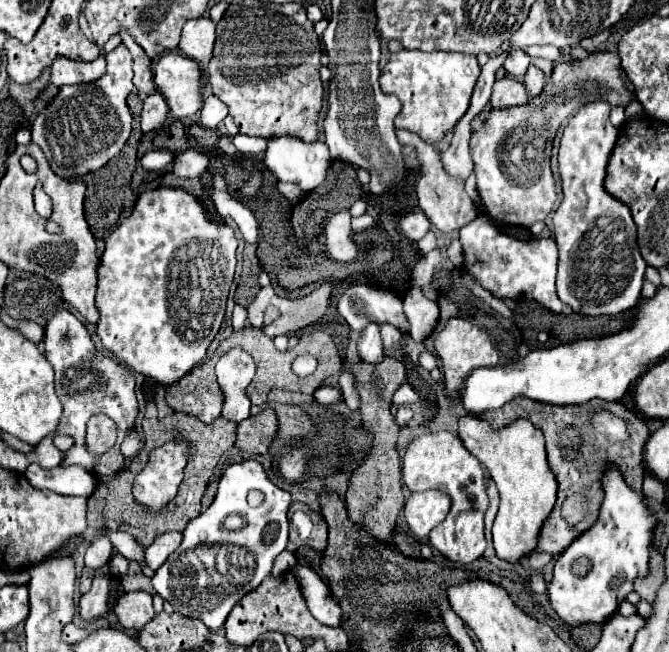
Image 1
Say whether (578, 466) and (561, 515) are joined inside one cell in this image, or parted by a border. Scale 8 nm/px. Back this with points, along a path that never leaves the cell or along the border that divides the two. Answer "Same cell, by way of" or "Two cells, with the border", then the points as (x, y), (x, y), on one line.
Same cell, by way of (583, 472), (578, 496), (567, 504), (565, 507)

